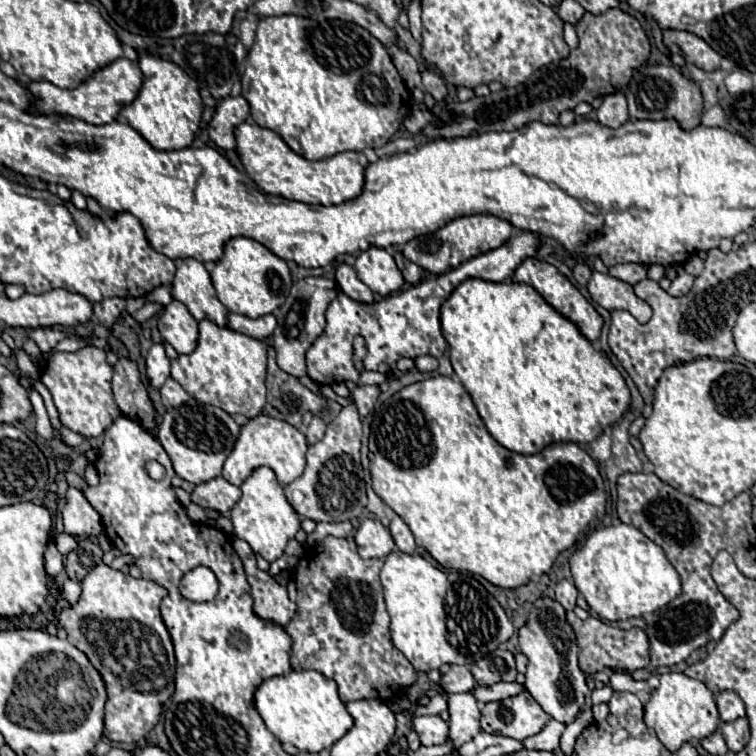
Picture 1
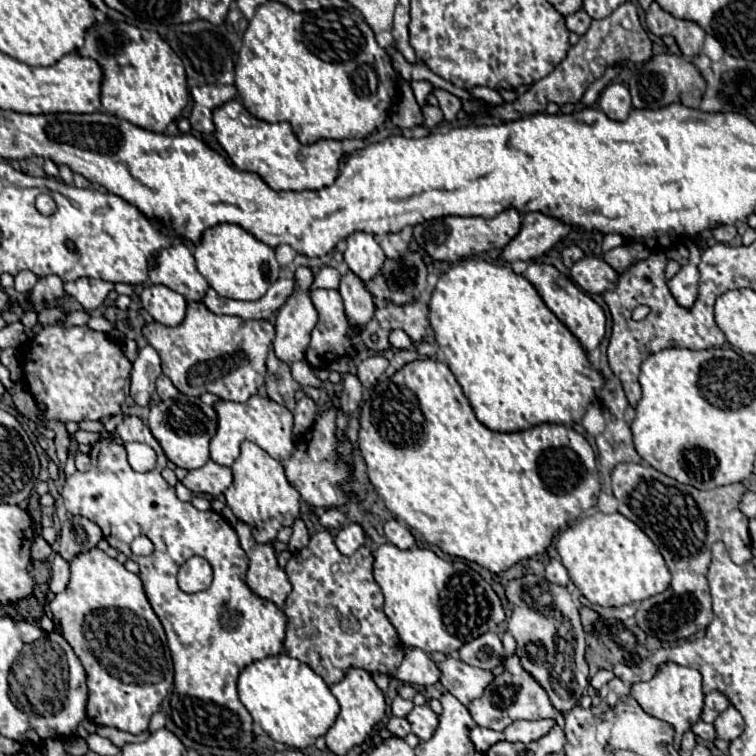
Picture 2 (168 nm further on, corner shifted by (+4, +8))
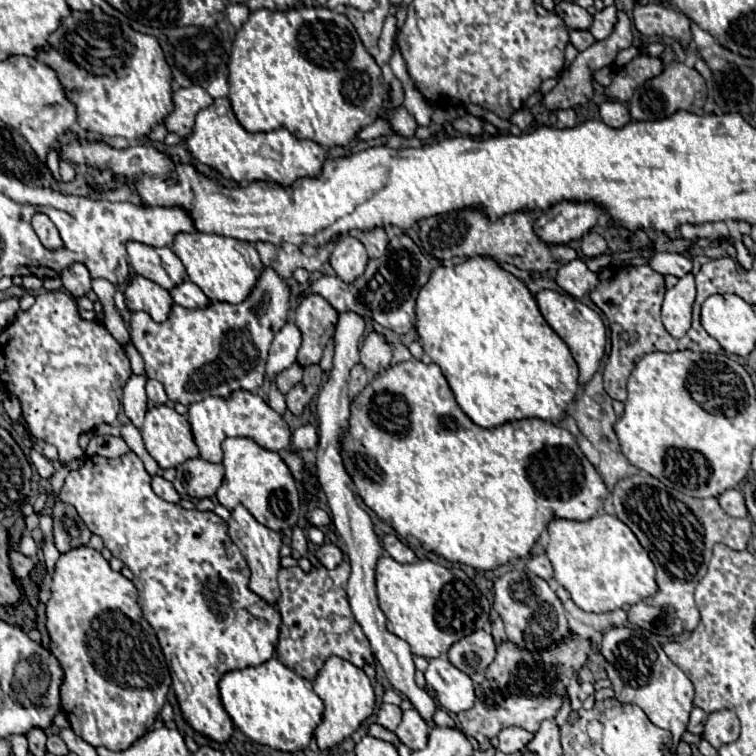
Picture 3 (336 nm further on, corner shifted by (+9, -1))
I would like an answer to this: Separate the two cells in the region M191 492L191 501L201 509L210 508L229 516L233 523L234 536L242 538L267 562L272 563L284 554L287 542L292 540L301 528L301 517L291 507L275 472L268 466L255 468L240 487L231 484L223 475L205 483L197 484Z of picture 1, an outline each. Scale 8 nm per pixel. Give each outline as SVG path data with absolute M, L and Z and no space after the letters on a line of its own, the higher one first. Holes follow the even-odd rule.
M268 466L255 468L240 485L242 492L237 504L230 510L234 536L242 538L267 562L272 563L284 554L287 542L292 540L301 528L301 517L291 507L275 472Z
M223 475L205 483L197 484L191 492L191 501L201 509L210 508L222 515L229 516L230 510L241 498L240 487L231 484Z

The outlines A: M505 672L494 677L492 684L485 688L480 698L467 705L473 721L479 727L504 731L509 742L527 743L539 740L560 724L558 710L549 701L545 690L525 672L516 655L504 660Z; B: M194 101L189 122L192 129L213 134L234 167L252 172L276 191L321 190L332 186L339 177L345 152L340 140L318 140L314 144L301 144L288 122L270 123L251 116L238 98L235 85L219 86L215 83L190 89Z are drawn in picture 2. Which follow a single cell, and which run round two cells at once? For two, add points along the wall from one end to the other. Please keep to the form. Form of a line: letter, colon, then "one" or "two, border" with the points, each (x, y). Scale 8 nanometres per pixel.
A: two, border (558, 718), (518, 719), (510, 723), (503, 730)
B: two, border (237, 98), (229, 99), (212, 113), (214, 132)

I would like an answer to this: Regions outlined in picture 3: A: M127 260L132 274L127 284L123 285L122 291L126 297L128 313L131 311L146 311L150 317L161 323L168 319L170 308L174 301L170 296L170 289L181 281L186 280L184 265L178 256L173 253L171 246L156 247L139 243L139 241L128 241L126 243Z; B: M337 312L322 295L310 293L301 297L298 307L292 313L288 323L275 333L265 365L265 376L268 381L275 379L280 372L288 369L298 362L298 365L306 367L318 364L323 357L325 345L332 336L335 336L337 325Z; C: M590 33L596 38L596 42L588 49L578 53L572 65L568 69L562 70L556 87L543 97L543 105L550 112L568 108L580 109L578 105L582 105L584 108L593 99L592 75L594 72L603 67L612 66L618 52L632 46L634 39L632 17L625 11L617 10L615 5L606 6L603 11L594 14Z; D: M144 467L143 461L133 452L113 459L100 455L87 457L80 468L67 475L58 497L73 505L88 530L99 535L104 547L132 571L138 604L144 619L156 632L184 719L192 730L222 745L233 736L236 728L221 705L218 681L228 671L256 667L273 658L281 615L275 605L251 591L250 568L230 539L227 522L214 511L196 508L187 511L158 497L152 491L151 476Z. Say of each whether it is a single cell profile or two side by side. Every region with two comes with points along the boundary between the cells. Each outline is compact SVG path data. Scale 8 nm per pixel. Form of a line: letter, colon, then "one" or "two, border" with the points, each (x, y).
A: two, border (132, 273), (141, 274), (153, 280), (169, 292)
B: two, border (292, 318), (301, 337), (296, 354), (297, 361)
C: two, border (617, 10), (616, 21), (611, 32), (605, 38), (596, 41)
D: one

